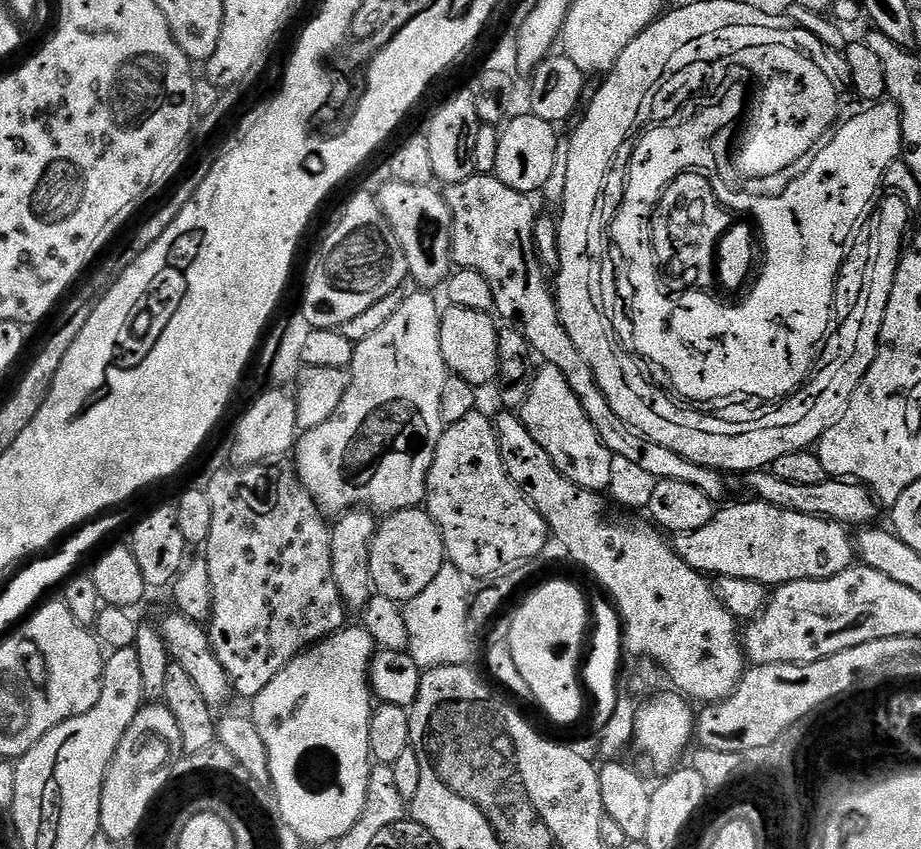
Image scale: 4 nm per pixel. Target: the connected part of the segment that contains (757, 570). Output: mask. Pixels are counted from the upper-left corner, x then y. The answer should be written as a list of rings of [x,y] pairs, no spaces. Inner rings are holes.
[[[751,502],[752,504],[732,504],[729,508],[721,507],[702,526],[702,530],[694,530],[677,535],[674,540],[676,552],[695,572],[707,574],[709,577],[750,578],[765,586],[775,586],[799,580],[821,580],[834,578],[834,574],[842,574],[842,570],[853,567],[854,540],[849,529],[836,520],[826,520],[823,516],[807,516],[797,512],[784,512],[772,504]]]

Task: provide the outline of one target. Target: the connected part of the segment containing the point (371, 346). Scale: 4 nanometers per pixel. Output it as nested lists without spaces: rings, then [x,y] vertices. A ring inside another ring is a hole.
[[[416,290],[408,295],[406,302],[394,310],[394,318],[382,326],[382,330],[377,330],[375,334],[370,334],[370,338],[363,340],[356,345],[352,366],[348,372],[348,389],[346,394],[342,394],[342,402],[338,402],[338,410],[322,426],[314,426],[307,429],[297,439],[294,455],[294,467],[296,475],[299,476],[306,490],[314,498],[314,502],[319,506],[321,512],[329,517],[335,518],[341,512],[347,512],[349,508],[367,508],[377,514],[387,514],[406,510],[407,508],[418,508],[425,503],[428,494],[428,475],[430,466],[434,462],[434,454],[438,450],[438,442],[446,427],[442,418],[442,386],[446,386],[446,378],[449,376],[448,367],[444,365],[444,355],[440,345],[440,321],[442,319],[441,305],[436,305],[436,300],[431,291]]]

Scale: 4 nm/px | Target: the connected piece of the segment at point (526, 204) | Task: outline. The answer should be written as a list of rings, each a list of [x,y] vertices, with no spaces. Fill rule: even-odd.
[[[477,174],[457,184],[447,185],[444,197],[452,215],[453,265],[478,270],[478,274],[490,282],[490,290],[494,290],[495,315],[519,330],[543,363],[568,372],[566,382],[570,382],[570,390],[574,390],[582,402],[586,418],[590,418],[598,438],[613,456],[634,462],[656,481],[690,482],[690,486],[698,486],[706,498],[720,502],[728,492],[725,473],[698,466],[698,462],[690,462],[682,458],[682,454],[674,454],[674,450],[658,446],[658,442],[636,432],[629,424],[622,422],[614,410],[610,410],[610,402],[606,402],[606,394],[602,394],[586,358],[578,354],[578,346],[570,342],[570,334],[566,334],[566,326],[562,326],[549,273],[536,255],[534,226],[538,209],[532,205],[533,197],[510,190],[510,186],[506,186],[494,174]]]

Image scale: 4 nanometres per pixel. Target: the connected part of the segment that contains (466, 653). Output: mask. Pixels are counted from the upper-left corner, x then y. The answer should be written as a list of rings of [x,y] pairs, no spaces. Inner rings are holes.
[[[445,562],[438,578],[418,594],[418,598],[403,605],[406,630],[410,634],[407,653],[422,670],[438,666],[467,665],[472,656],[473,637],[468,635],[466,620],[470,605],[469,581],[453,564]]]

